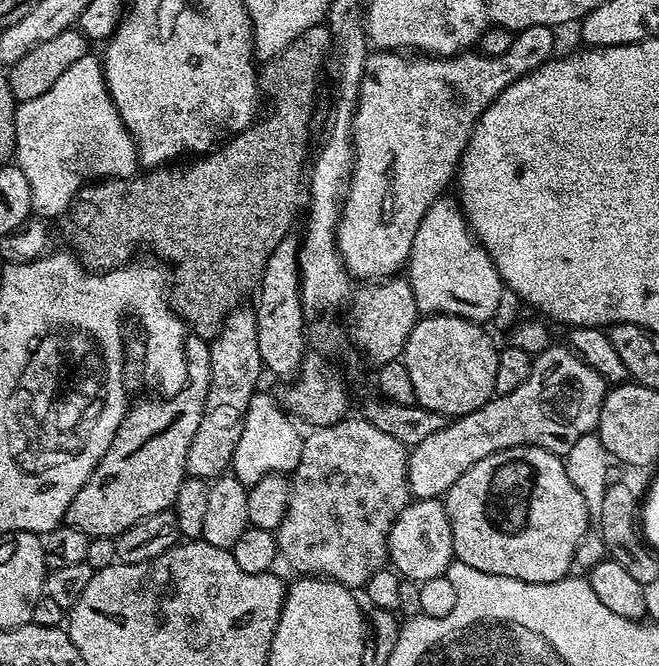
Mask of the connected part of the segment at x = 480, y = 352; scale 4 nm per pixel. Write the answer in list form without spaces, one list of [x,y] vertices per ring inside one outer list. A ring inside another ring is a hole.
[[[421,315],[417,319],[414,330],[410,330],[410,338],[406,338],[402,359],[406,370],[410,370],[410,383],[414,386],[416,403],[421,408],[434,410],[445,418],[455,418],[478,410],[492,399],[496,390],[494,374],[498,370],[498,344],[488,337],[488,330],[472,320],[457,316]]]

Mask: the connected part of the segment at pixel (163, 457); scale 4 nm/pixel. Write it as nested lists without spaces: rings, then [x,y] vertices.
[[[192,334],[184,341],[184,353],[188,359],[188,383],[177,396],[159,398],[160,400],[140,400],[131,405],[124,414],[124,420],[110,442],[110,450],[98,462],[90,474],[86,486],[74,494],[74,502],[66,510],[63,523],[70,528],[82,530],[90,538],[111,536],[119,538],[126,529],[150,518],[159,512],[167,512],[176,501],[179,487],[182,486],[188,467],[186,458],[190,454],[190,442],[198,434],[198,422],[202,422],[206,394],[210,386],[210,344],[200,336]]]

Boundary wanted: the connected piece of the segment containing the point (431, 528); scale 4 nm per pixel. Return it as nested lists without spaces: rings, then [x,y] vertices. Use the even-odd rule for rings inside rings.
[[[413,499],[404,507],[388,535],[388,558],[391,567],[405,580],[423,582],[447,573],[454,562],[452,531],[448,512],[439,499]]]

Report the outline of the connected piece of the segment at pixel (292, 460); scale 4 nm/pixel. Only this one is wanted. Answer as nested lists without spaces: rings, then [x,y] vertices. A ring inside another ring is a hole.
[[[258,390],[250,398],[250,406],[244,415],[242,438],[238,438],[238,446],[234,446],[232,455],[231,475],[238,482],[251,486],[262,482],[270,474],[279,472],[291,474],[295,472],[298,462],[302,458],[304,436],[296,429],[297,421],[270,393]]]

